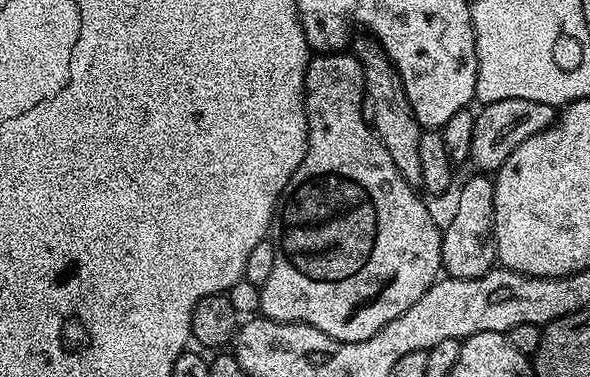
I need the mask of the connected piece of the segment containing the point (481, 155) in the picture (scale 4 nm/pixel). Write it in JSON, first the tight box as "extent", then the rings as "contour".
{"extent":[470,98,556,174],"contour":[[[504,98],[500,102],[481,105],[477,109],[472,130],[472,146],[470,160],[475,169],[486,174],[497,173],[499,166],[520,146],[520,142],[528,142],[536,134],[540,134],[556,119],[556,108],[553,104],[532,102],[528,98]]]}

